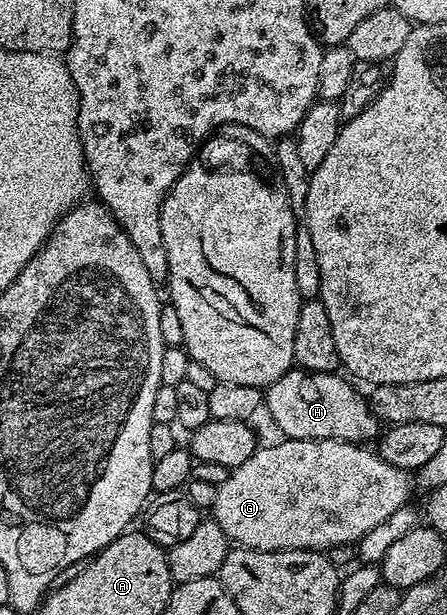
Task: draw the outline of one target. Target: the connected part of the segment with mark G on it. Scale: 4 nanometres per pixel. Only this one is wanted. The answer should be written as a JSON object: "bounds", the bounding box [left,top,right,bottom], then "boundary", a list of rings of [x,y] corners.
{"bounds":[211,438,414,552],"boundary":[[[284,438],[273,446],[261,445],[252,455],[250,460],[238,464],[229,473],[228,479],[222,485],[216,487],[216,499],[212,505],[211,517],[226,532],[229,543],[246,550],[261,550],[262,552],[274,552],[275,550],[319,550],[328,551],[332,546],[351,542],[358,543],[360,538],[366,536],[372,528],[377,527],[382,521],[389,519],[398,508],[409,505],[408,496],[414,491],[414,478],[409,471],[402,468],[394,468],[394,464],[386,464],[375,449],[365,448],[354,442],[339,442],[337,438],[319,438],[318,440],[298,440],[297,438]]]}

